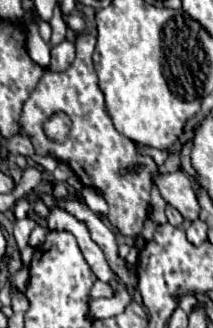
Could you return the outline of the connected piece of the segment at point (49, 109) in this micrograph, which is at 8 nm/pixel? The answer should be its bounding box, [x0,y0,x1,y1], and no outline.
[19,33,157,237]

